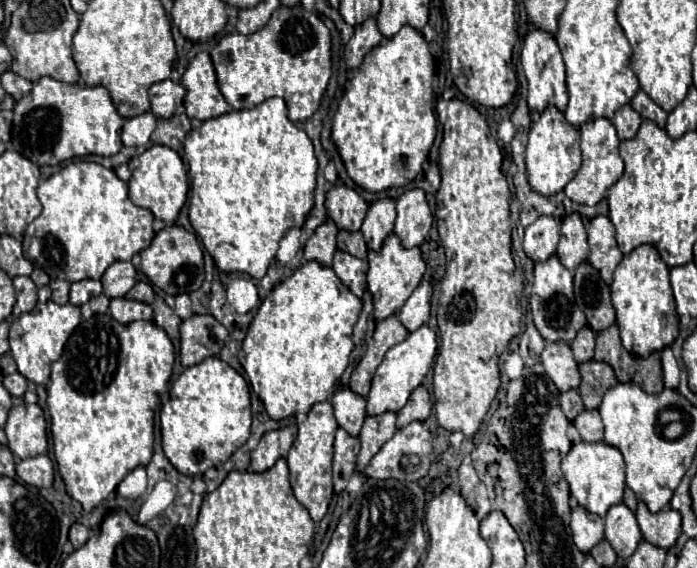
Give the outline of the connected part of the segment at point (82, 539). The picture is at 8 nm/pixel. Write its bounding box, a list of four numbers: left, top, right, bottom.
[70,524,90,548]

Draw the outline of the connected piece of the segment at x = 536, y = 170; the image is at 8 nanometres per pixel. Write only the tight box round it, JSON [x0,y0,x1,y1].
[526,108,580,196]

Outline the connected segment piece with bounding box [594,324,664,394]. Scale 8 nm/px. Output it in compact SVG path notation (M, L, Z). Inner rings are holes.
M612 324L610 328L596 334L594 360L610 364L616 374L616 380L622 384L634 382L648 394L660 394L664 390L660 354L654 352L650 358L642 360L642 358L636 358L634 354L626 352L622 348L616 324ZM654 364L656 364L656 370L654 370Z

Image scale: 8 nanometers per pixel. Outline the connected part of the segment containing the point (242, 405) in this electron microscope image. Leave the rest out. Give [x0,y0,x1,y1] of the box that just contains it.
[160,356,250,476]

